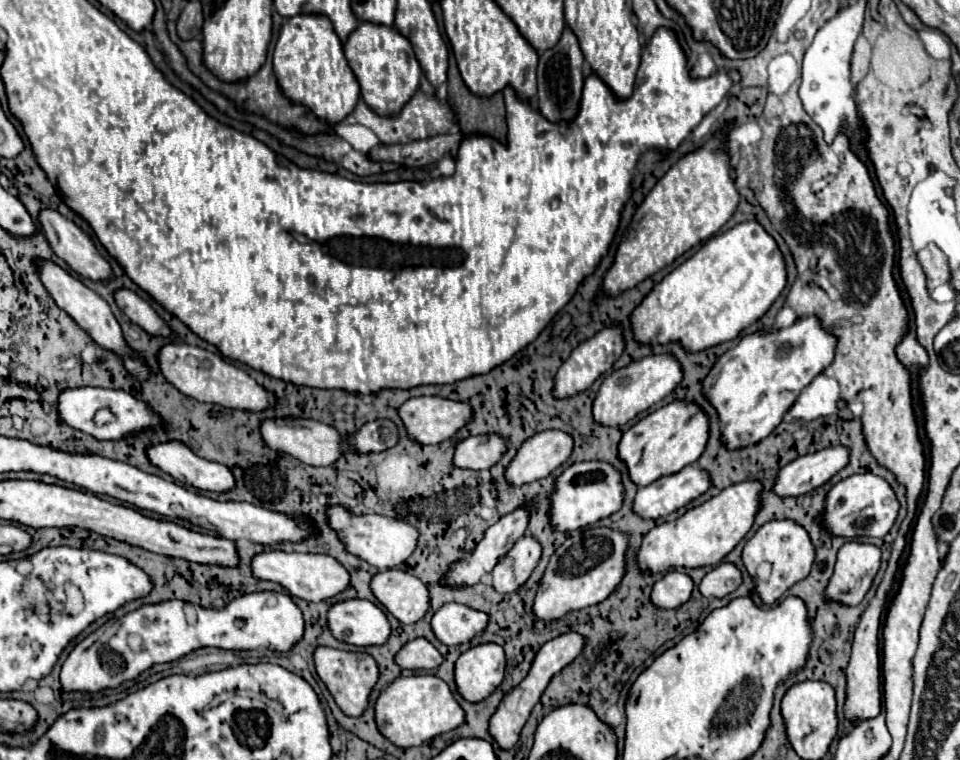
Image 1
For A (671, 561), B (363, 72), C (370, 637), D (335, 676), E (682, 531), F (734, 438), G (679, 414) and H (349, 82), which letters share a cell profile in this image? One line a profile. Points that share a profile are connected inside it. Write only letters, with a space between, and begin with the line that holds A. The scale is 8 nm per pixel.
A E
B
C
D
F
G
H

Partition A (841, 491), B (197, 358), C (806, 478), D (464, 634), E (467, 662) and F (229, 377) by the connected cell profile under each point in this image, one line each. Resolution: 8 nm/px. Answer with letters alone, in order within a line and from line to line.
A
B F
C
D
E

